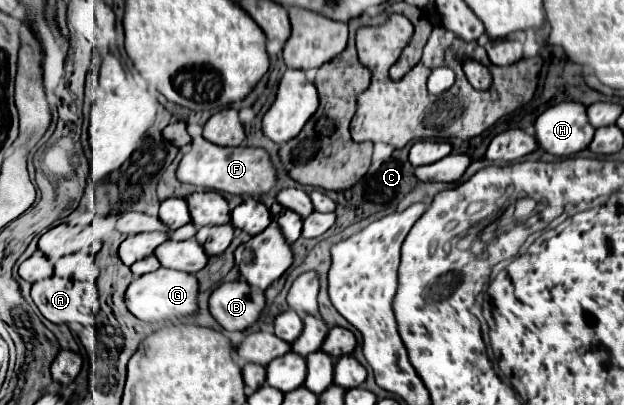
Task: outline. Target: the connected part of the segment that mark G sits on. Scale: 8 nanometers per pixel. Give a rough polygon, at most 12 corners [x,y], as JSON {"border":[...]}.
{"border":[[170,268],[132,280],[126,306],[168,324],[200,310],[198,280]]}

